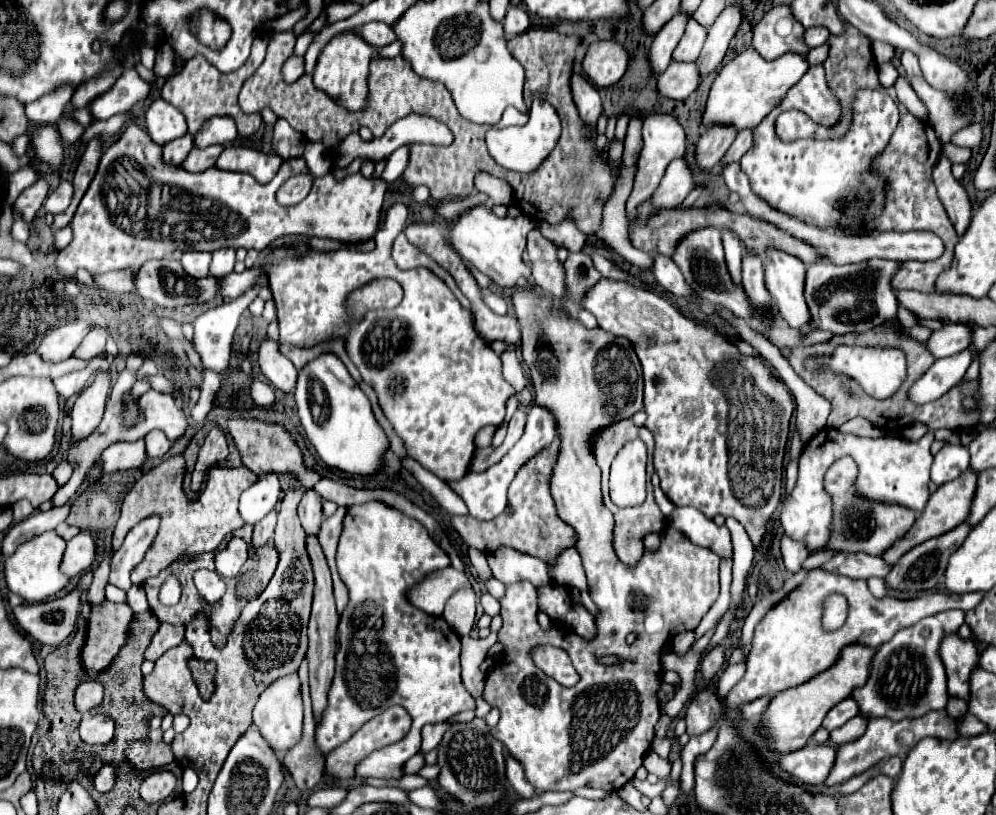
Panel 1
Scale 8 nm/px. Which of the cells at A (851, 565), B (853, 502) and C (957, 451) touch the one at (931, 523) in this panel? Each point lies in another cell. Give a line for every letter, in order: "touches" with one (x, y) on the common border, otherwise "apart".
A: touches (885, 561)
B: touches (899, 537)
C: touches (954, 478)

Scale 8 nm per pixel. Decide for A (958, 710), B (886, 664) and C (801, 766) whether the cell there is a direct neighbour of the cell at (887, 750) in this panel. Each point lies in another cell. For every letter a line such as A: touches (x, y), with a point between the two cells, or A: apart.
A: touches (948, 716)
B: touches (906, 718)
C: touches (831, 767)

